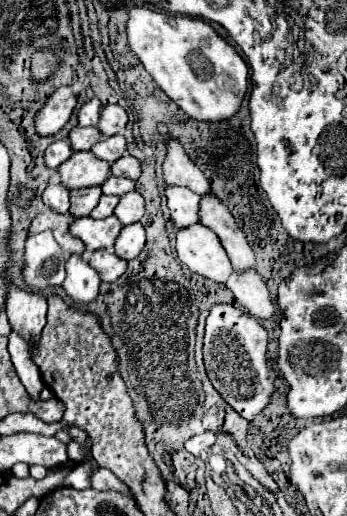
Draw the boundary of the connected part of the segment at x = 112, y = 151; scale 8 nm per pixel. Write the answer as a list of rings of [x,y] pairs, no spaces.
[[[112,135],[112,137],[106,137],[102,139],[100,143],[96,143],[92,147],[92,153],[98,157],[98,159],[104,159],[108,163],[114,163],[116,159],[120,159],[124,153],[126,153],[126,139],[122,135]]]

